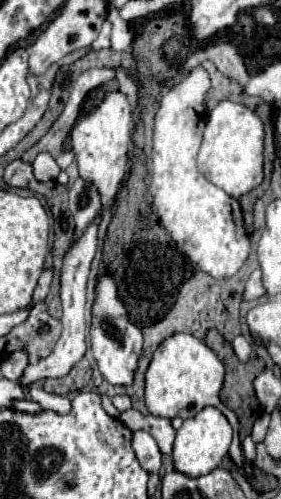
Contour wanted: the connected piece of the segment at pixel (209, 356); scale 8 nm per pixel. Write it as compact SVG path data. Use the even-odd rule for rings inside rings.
M175 334L167 338L153 354L153 360L149 364L149 370L145 374L145 402L147 410L153 416L161 416L167 420L173 418L193 418L199 410L205 406L215 406L221 410L229 424L233 426L233 448L229 448L229 458L241 466L247 474L253 472L253 466L249 466L243 458L241 450L241 440L239 440L239 420L237 416L221 402L219 392L223 388L223 378L225 378L225 366L217 358L217 354L199 338L191 334Z

